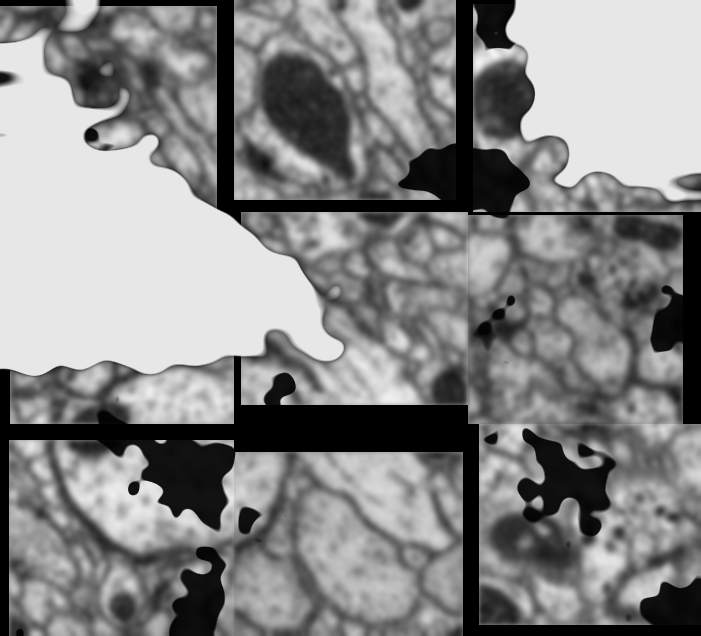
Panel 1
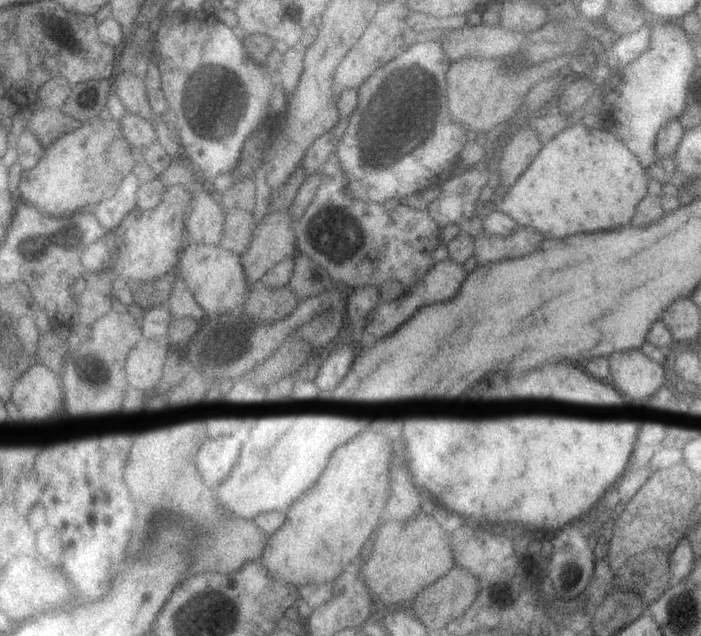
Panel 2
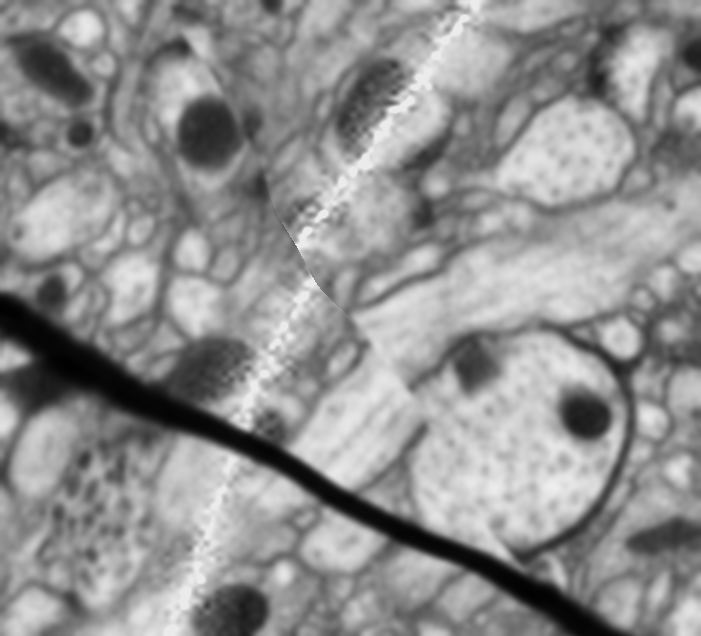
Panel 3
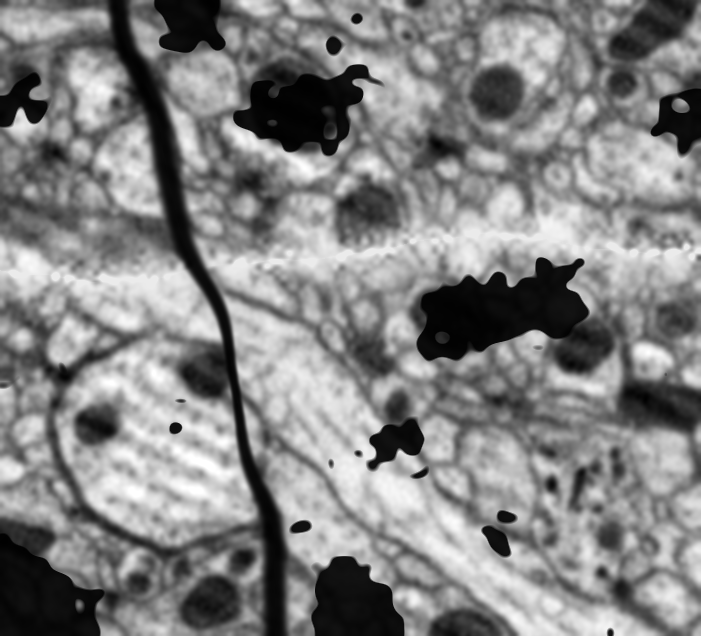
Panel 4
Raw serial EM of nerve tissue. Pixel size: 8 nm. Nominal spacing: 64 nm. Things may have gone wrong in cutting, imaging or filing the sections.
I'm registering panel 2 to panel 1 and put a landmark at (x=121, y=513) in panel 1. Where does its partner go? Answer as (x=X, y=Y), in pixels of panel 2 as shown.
(x=571, y=479)

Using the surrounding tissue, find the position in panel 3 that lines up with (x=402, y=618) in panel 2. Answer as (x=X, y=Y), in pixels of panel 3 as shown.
(x=429, y=614)

